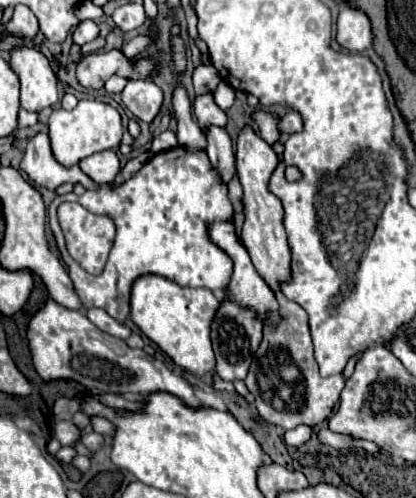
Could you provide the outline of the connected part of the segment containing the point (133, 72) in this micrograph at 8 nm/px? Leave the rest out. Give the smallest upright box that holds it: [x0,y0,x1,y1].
[77,50,157,90]

